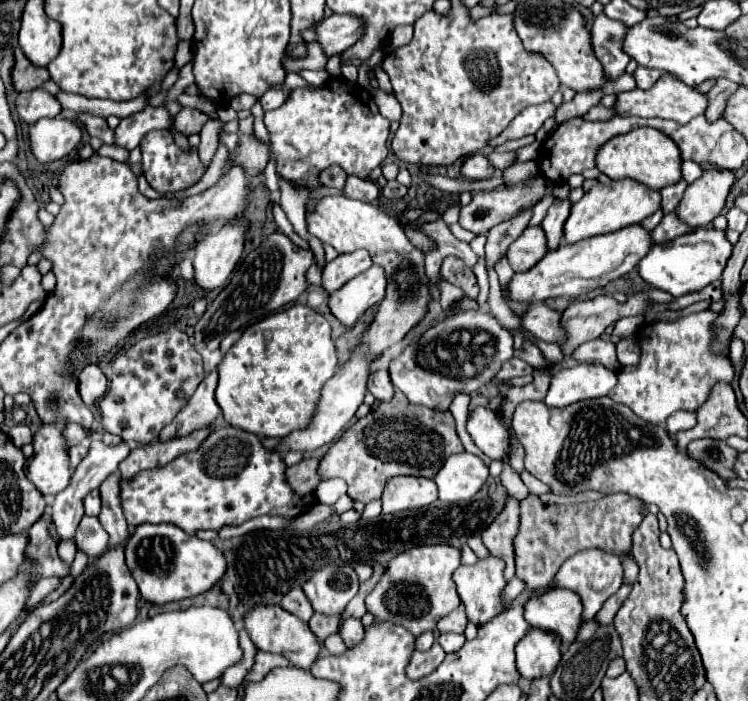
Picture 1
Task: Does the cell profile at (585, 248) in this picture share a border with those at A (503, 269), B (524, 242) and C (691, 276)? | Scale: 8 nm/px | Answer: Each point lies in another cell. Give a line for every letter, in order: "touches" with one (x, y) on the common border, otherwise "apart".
A: touches (510, 279)
B: touches (532, 266)
C: touches (645, 255)

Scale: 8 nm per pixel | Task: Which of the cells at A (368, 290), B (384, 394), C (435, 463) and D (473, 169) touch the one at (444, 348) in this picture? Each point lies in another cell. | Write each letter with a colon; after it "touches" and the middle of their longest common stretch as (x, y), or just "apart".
A: apart
B: touches (390, 379)
C: touches (419, 405)
D: apart

